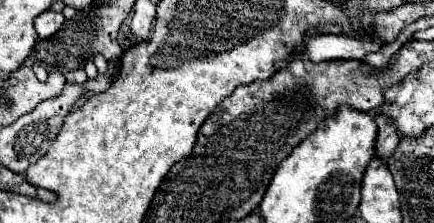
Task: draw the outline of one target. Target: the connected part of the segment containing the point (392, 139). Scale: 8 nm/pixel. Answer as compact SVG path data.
M375 114L375 122L379 126L379 134L377 134L377 156L379 158L389 158L397 144L399 144L399 134L395 130L395 126L391 126L391 122L387 122L387 118L383 118L383 114Z

